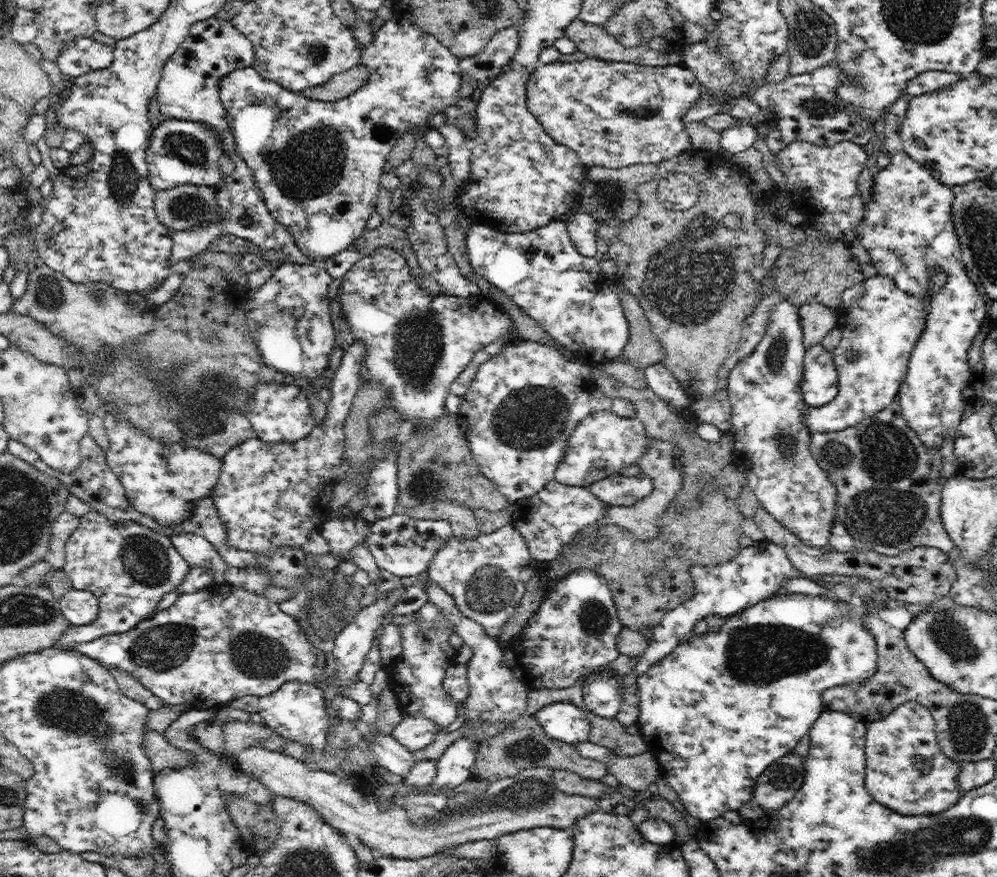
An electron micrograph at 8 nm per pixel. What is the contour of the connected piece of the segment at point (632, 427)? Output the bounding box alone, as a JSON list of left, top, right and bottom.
[555,410,652,487]

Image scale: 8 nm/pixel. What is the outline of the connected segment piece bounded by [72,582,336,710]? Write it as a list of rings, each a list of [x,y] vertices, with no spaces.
[[[213,582],[202,590],[182,593],[169,608],[144,618],[132,630],[104,634],[92,642],[76,644],[72,649],[97,660],[107,669],[118,668],[129,672],[166,705],[189,704],[188,708],[194,710],[217,710],[246,694],[266,696],[290,680],[318,684],[330,693],[334,693],[336,687],[336,674],[329,659],[318,654],[293,616],[286,614],[278,603],[263,594],[235,588],[228,582]]]

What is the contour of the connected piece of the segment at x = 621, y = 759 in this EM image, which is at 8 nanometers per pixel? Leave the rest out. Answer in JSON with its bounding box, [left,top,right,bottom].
[575,740,661,792]

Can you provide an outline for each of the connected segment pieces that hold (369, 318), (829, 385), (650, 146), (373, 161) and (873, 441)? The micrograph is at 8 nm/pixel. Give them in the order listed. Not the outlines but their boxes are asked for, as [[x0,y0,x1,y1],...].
[[340,248,514,428],[802,347,839,408],[526,57,710,168],[218,18,461,260],[810,396,955,555]]

